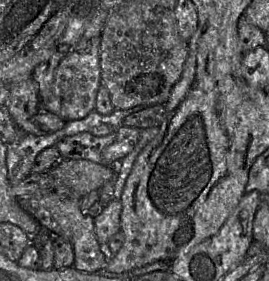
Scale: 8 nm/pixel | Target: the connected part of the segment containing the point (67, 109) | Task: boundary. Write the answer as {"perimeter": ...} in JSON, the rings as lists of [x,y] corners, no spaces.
{"perimeter":[[[101,36],[94,38],[82,37],[77,45],[67,53],[57,67],[51,94],[41,102],[40,110],[56,114],[65,122],[85,118],[96,107],[96,98],[100,88]]]}

